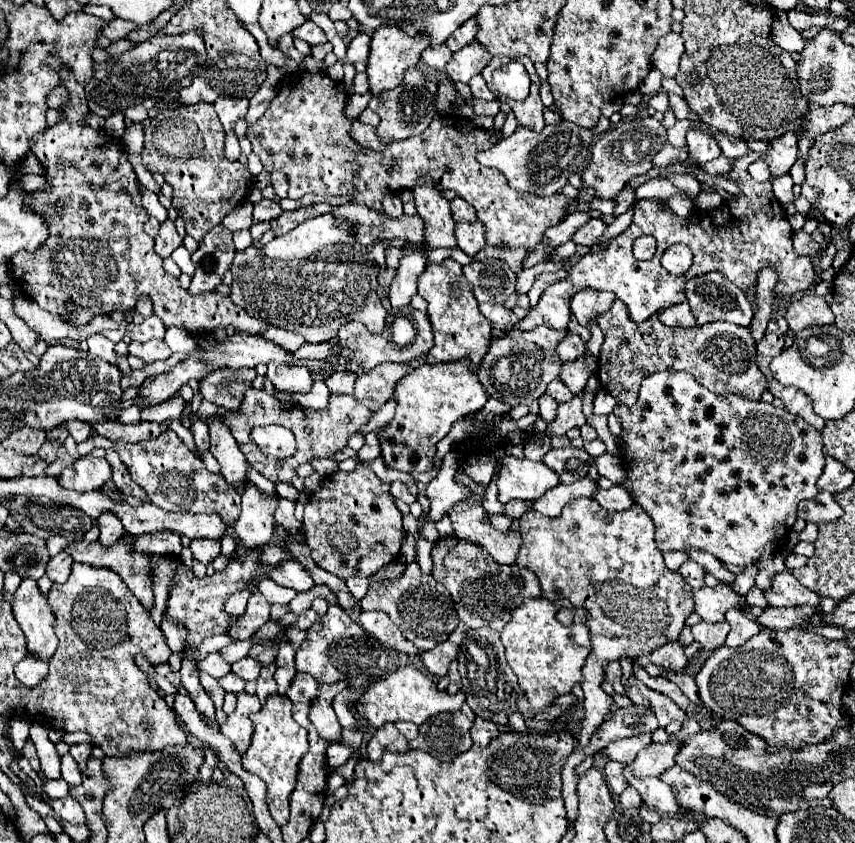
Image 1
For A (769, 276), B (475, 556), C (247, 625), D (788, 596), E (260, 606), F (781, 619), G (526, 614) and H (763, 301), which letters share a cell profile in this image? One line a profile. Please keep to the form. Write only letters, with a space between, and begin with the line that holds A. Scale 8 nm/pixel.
A H
B
C E
D
F
G

